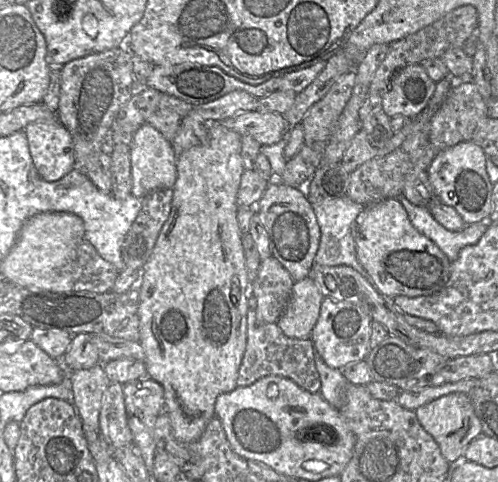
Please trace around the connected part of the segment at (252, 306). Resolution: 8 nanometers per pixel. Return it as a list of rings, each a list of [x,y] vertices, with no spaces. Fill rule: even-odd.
[[[250,297],[247,312],[247,344],[239,368],[238,387],[250,386],[265,376],[289,378],[299,387],[310,392],[319,393],[321,380],[315,364],[314,345],[311,339],[287,337],[277,323],[262,323],[257,319],[257,300]]]

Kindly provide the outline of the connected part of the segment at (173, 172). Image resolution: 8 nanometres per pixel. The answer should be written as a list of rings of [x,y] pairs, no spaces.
[[[143,124],[131,137],[130,161],[132,173],[132,195],[143,198],[145,195],[160,189],[173,189],[177,180],[177,156],[169,142],[151,124]]]

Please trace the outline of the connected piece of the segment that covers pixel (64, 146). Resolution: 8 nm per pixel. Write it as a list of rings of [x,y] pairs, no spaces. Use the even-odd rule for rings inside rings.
[[[60,121],[33,122],[24,132],[34,166],[44,180],[59,180],[74,168],[73,140]]]

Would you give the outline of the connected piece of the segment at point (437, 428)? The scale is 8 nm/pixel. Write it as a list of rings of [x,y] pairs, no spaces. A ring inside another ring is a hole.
[[[449,393],[414,411],[422,427],[435,439],[443,457],[449,463],[458,463],[464,460],[464,451],[467,445],[482,433],[481,424],[474,413],[470,398],[465,393]]]

